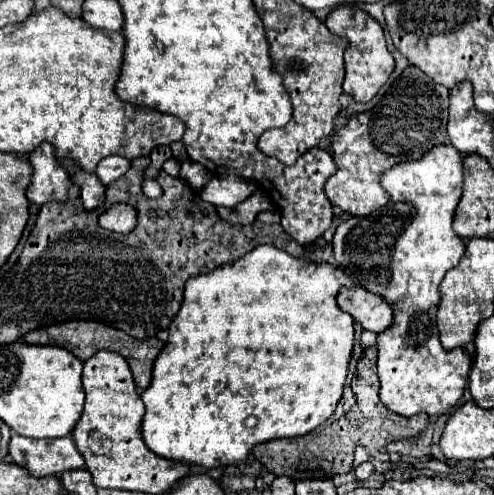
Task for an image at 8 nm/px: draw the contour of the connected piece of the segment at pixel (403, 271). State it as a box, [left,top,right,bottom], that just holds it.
[332,142,472,418]

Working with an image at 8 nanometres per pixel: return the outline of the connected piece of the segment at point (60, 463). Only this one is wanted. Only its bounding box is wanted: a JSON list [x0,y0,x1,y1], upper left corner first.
[10,434,84,478]

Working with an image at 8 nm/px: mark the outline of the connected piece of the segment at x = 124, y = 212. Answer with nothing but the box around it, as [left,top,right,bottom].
[100,204,137,234]

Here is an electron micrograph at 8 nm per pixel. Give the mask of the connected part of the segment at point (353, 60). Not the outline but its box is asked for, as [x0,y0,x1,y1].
[326,6,394,102]

